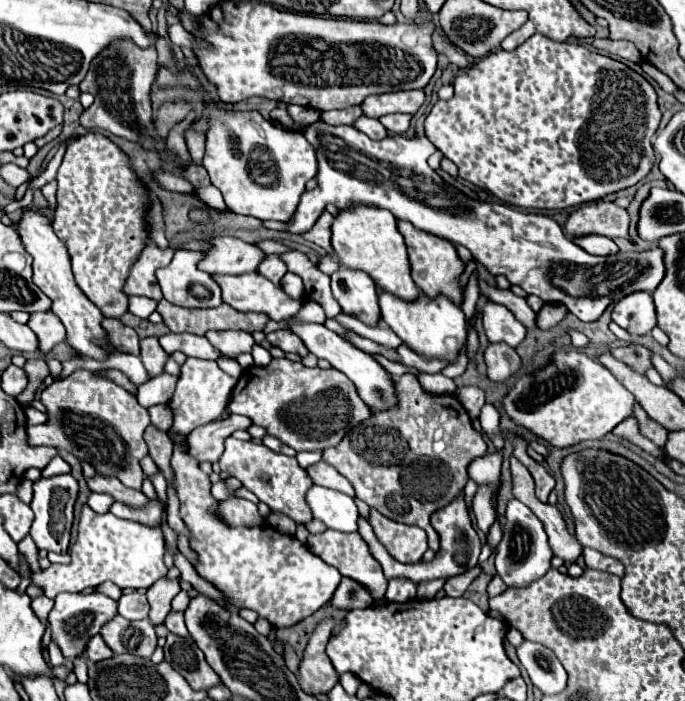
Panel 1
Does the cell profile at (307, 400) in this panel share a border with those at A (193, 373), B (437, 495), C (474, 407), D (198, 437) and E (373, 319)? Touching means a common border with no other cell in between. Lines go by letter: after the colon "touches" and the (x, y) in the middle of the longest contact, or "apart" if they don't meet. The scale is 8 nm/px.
A: touches (231, 394)
B: touches (347, 433)
C: apart
D: touches (242, 415)
E: apart

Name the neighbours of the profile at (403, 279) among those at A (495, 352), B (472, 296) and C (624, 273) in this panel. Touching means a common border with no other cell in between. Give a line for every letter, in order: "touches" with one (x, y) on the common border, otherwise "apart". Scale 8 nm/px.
A: apart
B: apart
C: touches (372, 206)

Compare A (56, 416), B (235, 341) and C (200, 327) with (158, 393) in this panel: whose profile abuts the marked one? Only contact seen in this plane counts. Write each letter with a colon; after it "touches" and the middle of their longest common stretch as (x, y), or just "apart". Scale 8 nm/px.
A: touches (140, 403)
B: apart
C: apart

